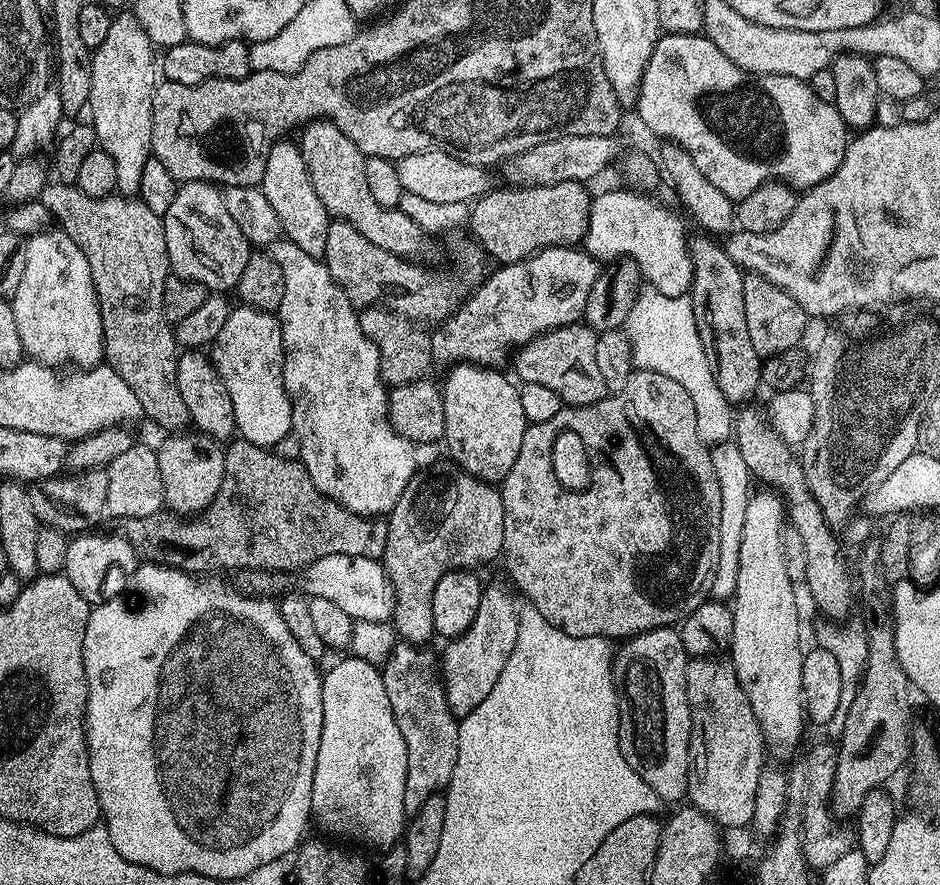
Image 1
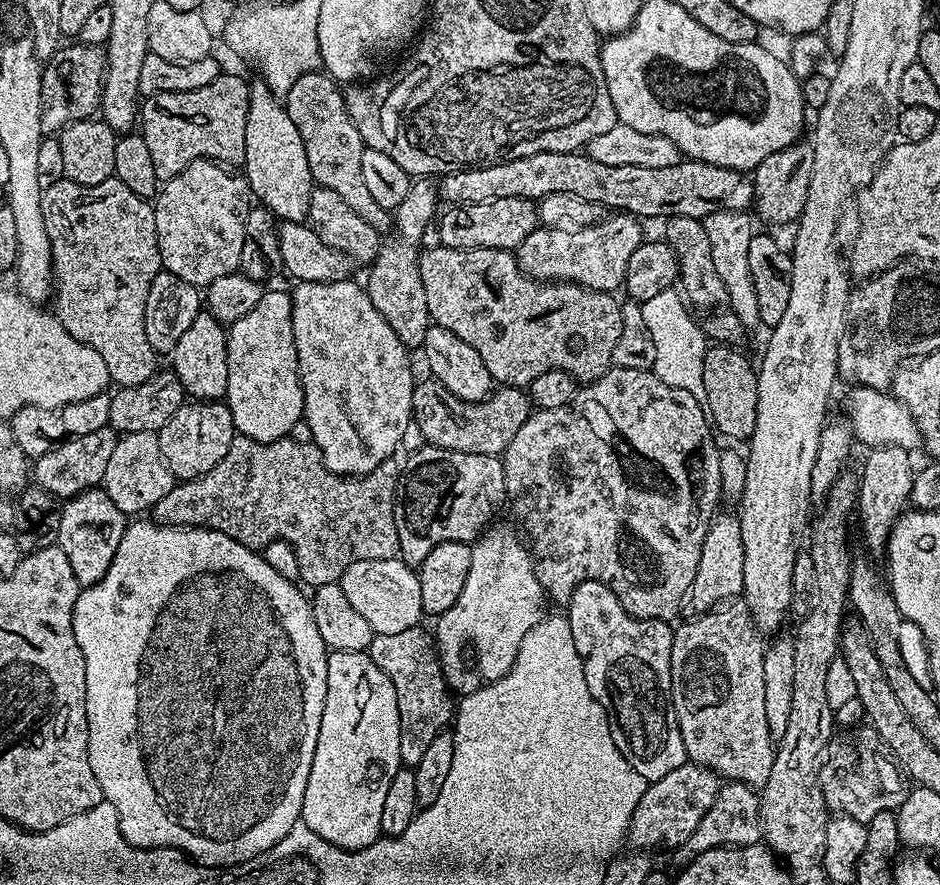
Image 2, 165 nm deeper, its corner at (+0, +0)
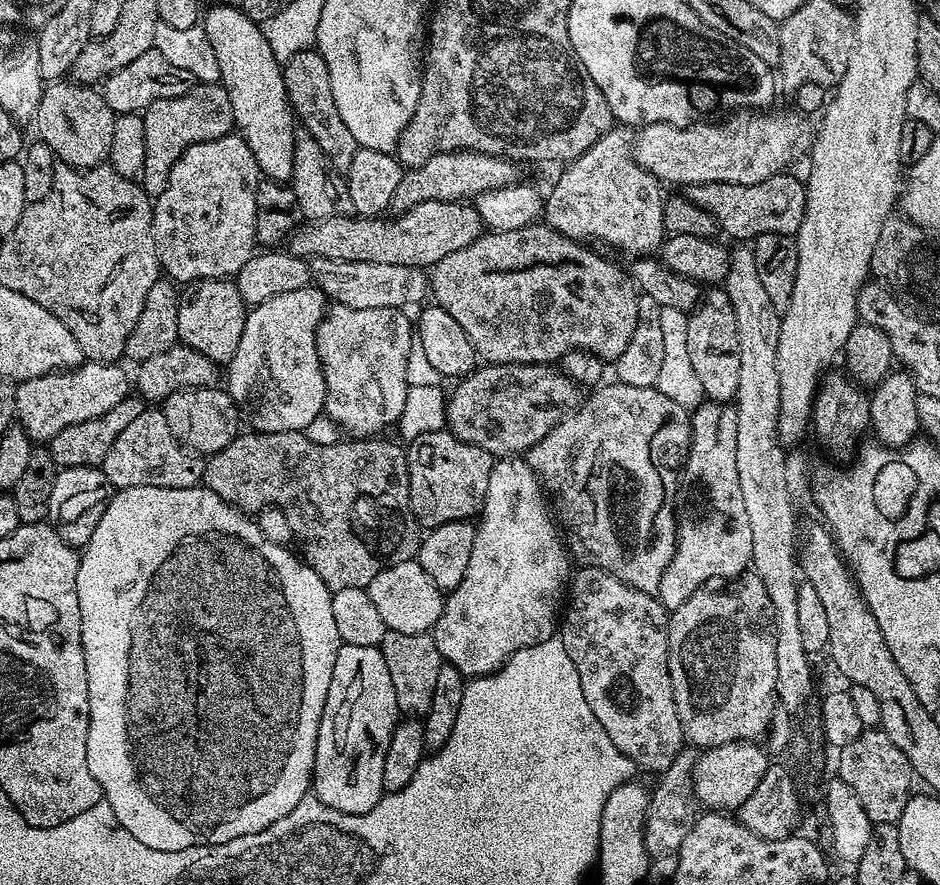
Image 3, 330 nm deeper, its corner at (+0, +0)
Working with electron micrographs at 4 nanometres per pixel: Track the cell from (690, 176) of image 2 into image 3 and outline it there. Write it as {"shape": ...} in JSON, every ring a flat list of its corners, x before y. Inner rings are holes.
{"shape":[[781,174,771,176,762,182,753,184,735,184,734,182,706,182,705,184,687,185,686,195,694,202,694,206,702,206,714,222,721,233,725,232,728,236,733,236,736,242,751,242,761,234,782,234,783,236,795,237,798,229,802,226,802,218,806,210,806,198,808,189,805,181,796,176]]}

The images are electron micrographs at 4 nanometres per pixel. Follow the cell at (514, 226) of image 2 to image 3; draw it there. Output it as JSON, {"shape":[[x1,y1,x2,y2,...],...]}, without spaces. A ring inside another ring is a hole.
{"shape":[[422,202,410,210,389,218,335,216,305,223,290,237,290,251,295,256,322,260,386,262,390,266,414,266,431,269,446,254,470,246,485,231,478,210,468,202]]}

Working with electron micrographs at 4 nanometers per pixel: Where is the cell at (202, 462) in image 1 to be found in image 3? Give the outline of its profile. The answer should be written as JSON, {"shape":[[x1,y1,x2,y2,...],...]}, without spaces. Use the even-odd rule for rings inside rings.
{"shape":[[220,386,181,388,162,402,162,410,177,442,197,454,211,454,230,446,230,442,242,428,240,411,232,397]]}

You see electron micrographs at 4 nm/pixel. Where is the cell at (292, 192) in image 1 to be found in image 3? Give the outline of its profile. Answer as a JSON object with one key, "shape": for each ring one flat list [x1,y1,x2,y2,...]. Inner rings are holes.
{"shape":[[223,2,217,3,217,8,212,8,203,13,202,27,206,35,210,38,210,46,214,46,214,54,218,54,218,70,220,71,219,83,227,88,230,94,230,106,234,106,234,128,241,138,246,142,246,146,250,146,250,151,254,154,254,162,258,162,261,173,267,179,277,182,291,181,292,171,294,170,294,146,298,135,298,120,292,110,292,104,288,101,286,94,286,86,284,85,284,70,281,61,274,58,274,50,270,50,270,42,266,42,266,34,263,27,257,21,251,20,247,14,237,8,226,6]]}

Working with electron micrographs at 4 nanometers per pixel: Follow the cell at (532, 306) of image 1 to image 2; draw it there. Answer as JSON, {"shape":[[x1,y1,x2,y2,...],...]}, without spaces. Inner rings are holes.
{"shape":[[612,214,593,224,590,228,570,230,554,230,538,226,519,246,514,249,514,255,520,261,520,268,528,276,541,282,567,282,570,284,583,284,584,287,595,292,615,293,625,283,625,274,629,265,630,257,634,250,638,249,642,241,640,235,641,221,631,214]]}

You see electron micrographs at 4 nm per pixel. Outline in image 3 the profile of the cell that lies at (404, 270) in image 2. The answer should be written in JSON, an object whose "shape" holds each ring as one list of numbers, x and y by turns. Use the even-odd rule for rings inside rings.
{"shape":[[463,150,443,152,422,162,422,166,405,171,402,182,398,182,398,190,394,190,391,211,399,214,422,202,450,202,475,198,483,192,517,183,521,179,520,168,521,165,517,161,509,160,507,156,491,156]]}

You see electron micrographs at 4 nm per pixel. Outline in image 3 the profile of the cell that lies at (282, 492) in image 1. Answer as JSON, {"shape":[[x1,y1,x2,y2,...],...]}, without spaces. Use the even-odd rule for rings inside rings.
{"shape":[[255,430,241,431,222,450,211,453,210,459,204,465,203,487,209,488,218,498,226,503,233,504,241,512,259,514,262,509,269,506,281,508,292,527,292,534,298,547,299,555,305,565,312,569,312,575,322,578,326,582,329,593,338,590,350,590,351,588,367,589,378,574,382,574,384,568,398,566,398,562,417,559,422,539,420,523,414,518,414,510,410,504,410,470,408,469,408,454,403,447,399,448,392,440,380,440,384,438,348,438,334,446,318,446,318,442,310,442,303,432,258,432]]}

